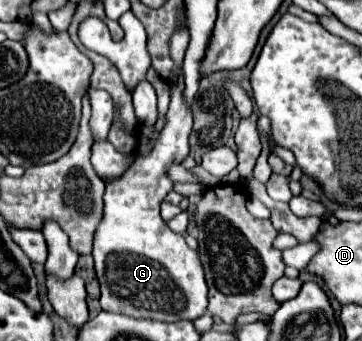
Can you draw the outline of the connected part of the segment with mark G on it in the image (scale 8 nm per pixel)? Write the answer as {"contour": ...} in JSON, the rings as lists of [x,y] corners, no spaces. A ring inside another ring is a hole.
{"contour":[[[184,22],[184,30],[180,28],[172,34],[170,42],[170,54],[176,62],[176,76],[170,82],[172,100],[166,112],[166,124],[154,144],[154,150],[148,156],[138,156],[122,178],[106,186],[104,216],[94,234],[92,250],[94,268],[102,290],[102,310],[158,322],[196,320],[206,314],[208,306],[208,286],[198,254],[186,244],[184,236],[172,232],[160,216],[160,202],[174,188],[174,182],[166,170],[172,164],[182,164],[190,152],[188,136],[192,132],[192,114],[182,100],[182,60],[186,46],[188,28]]]}

